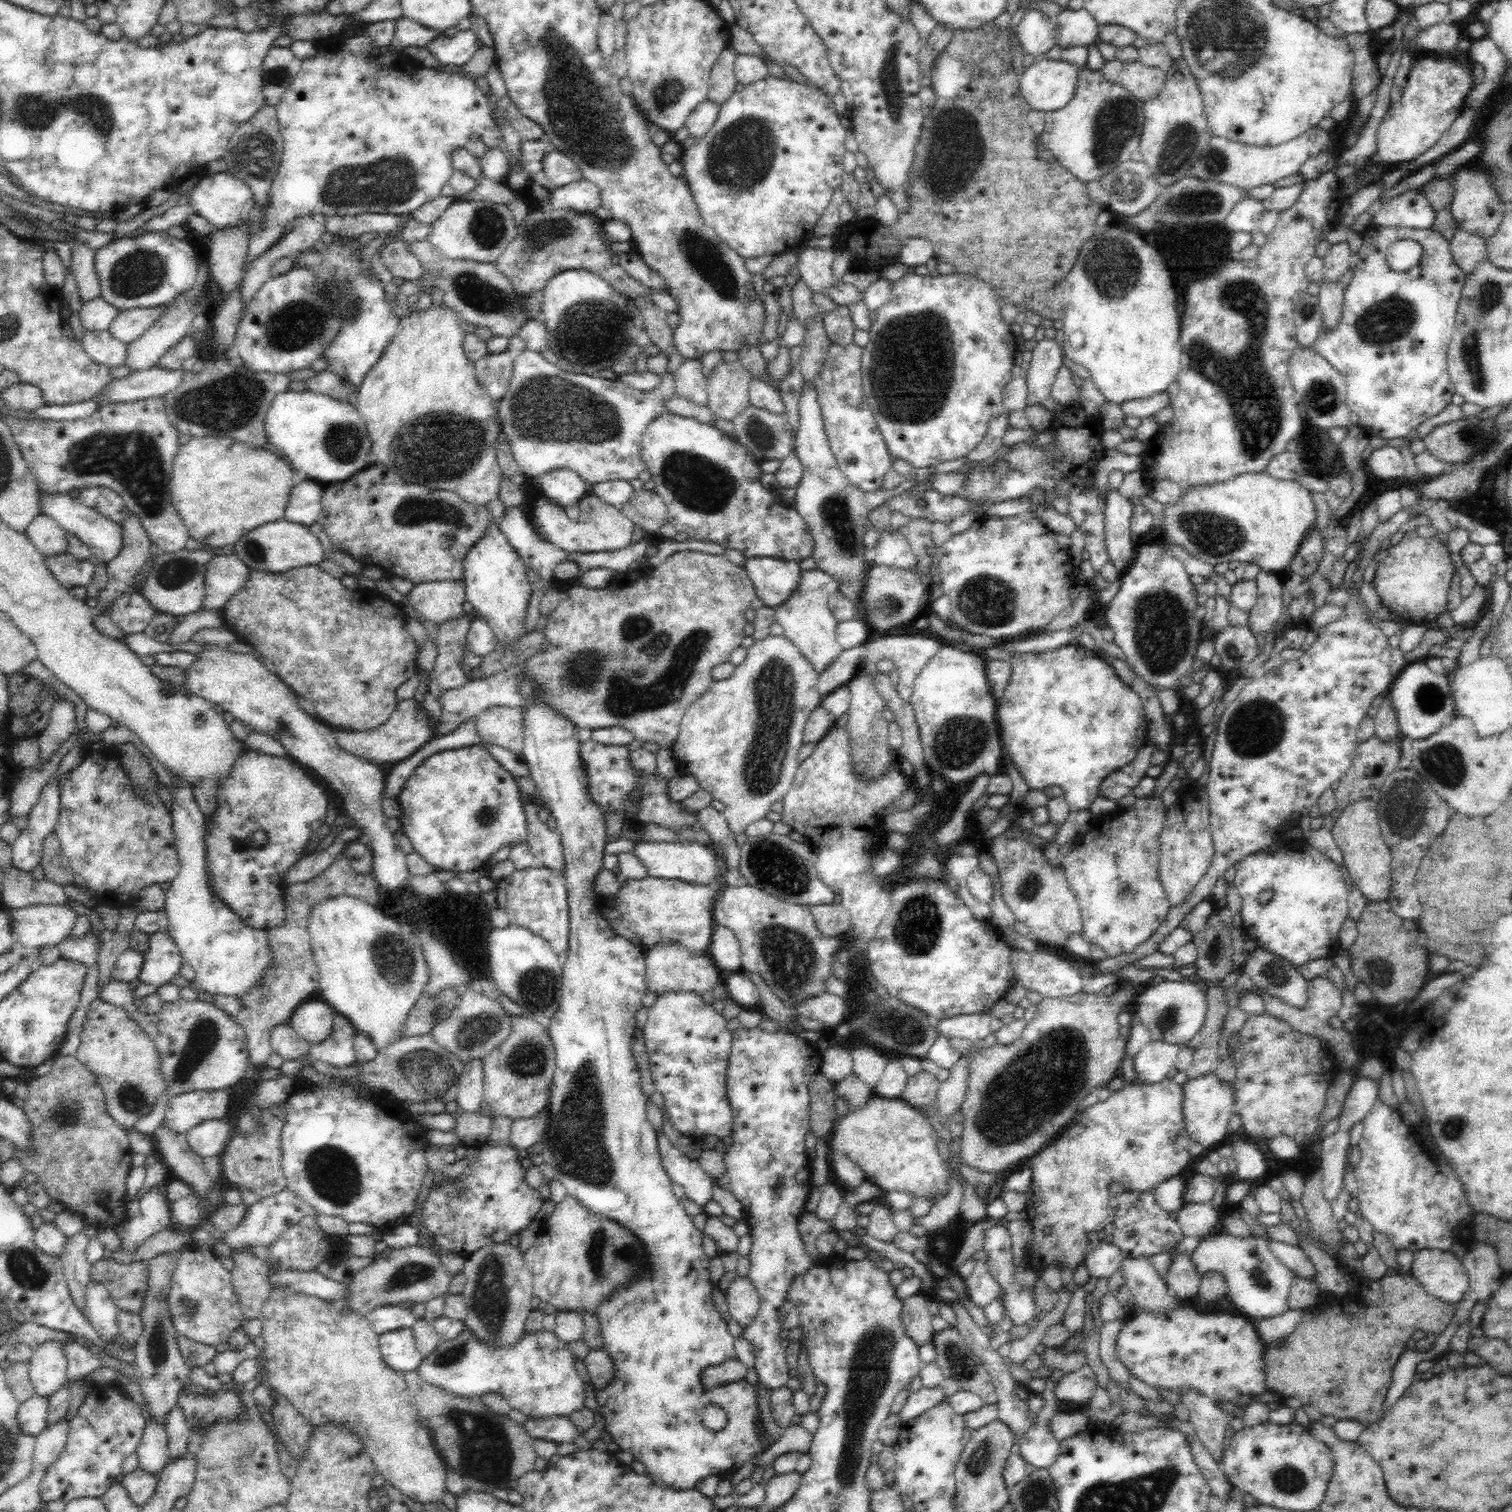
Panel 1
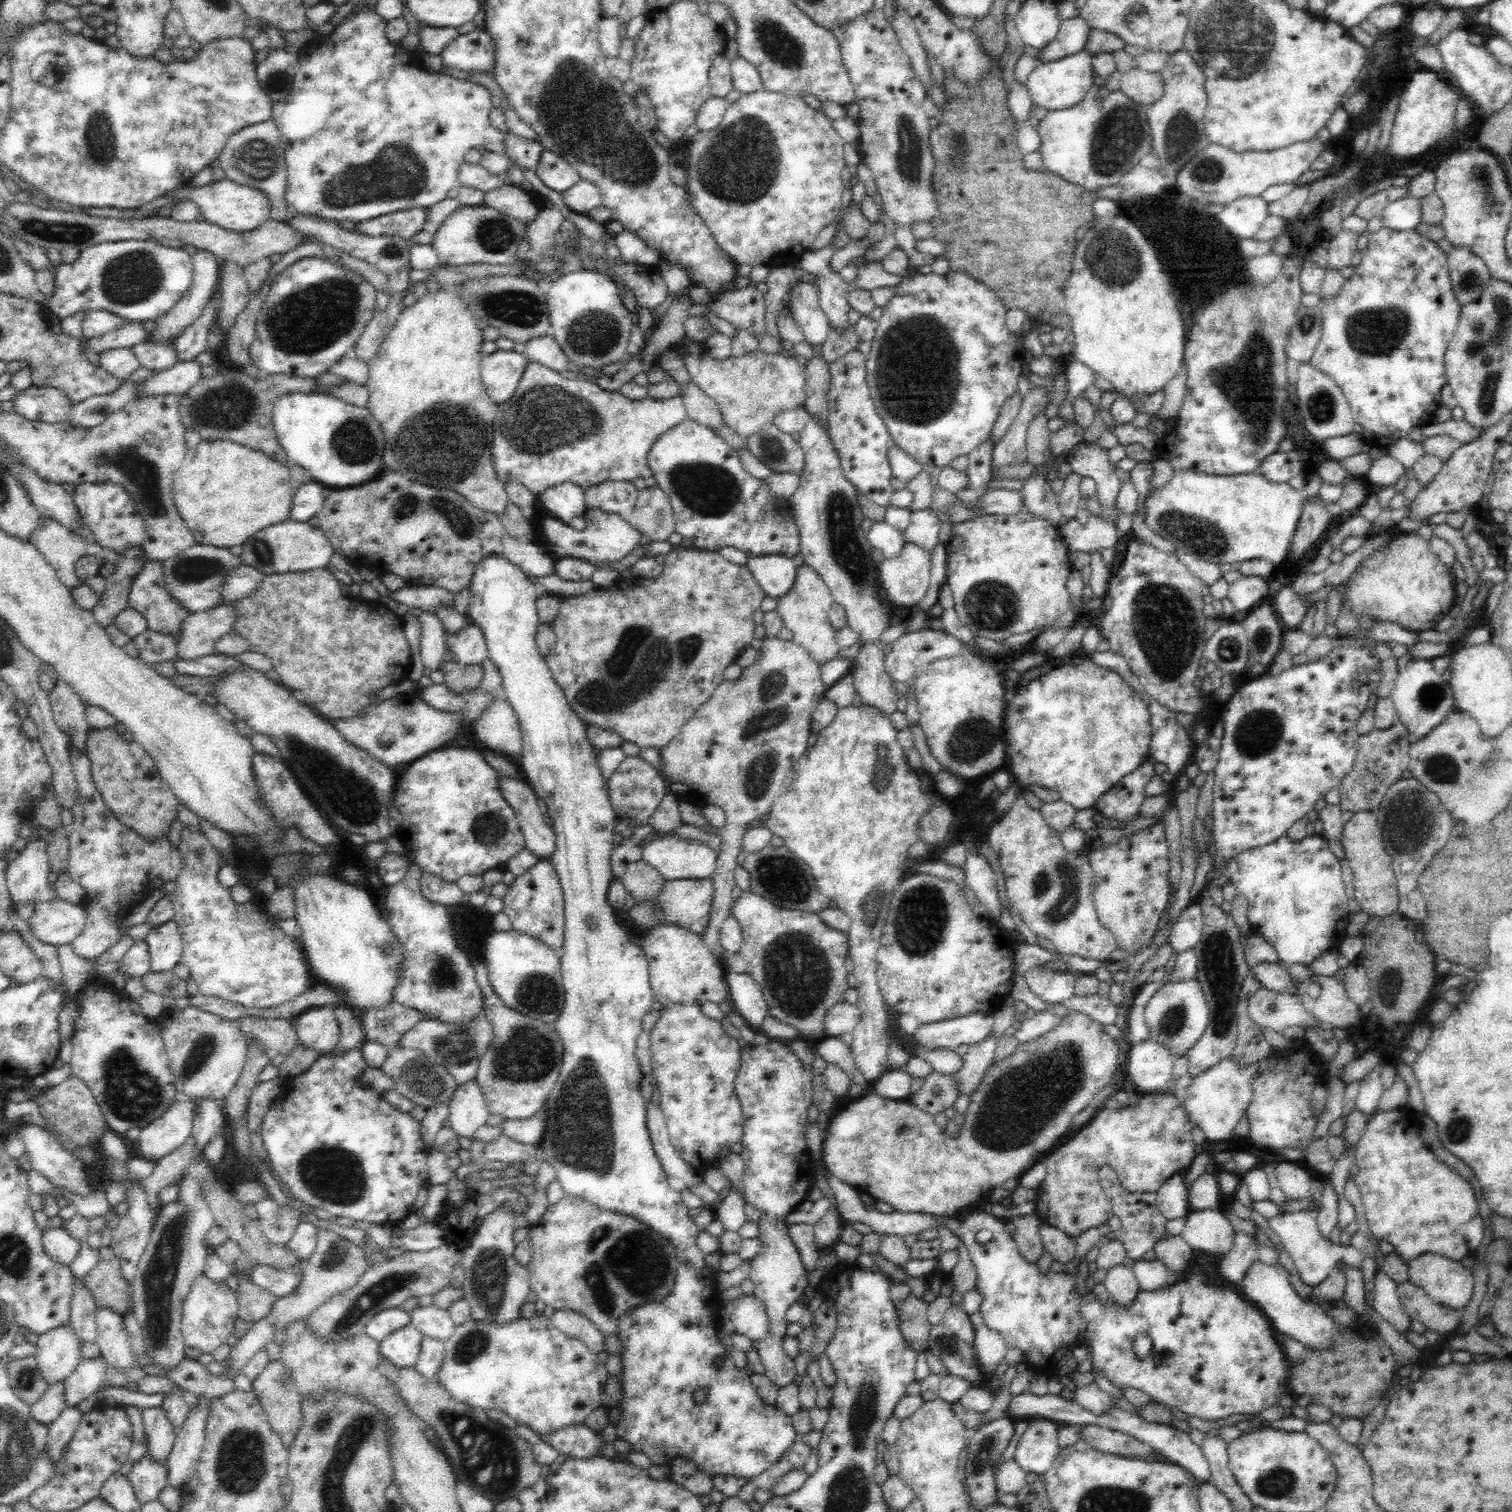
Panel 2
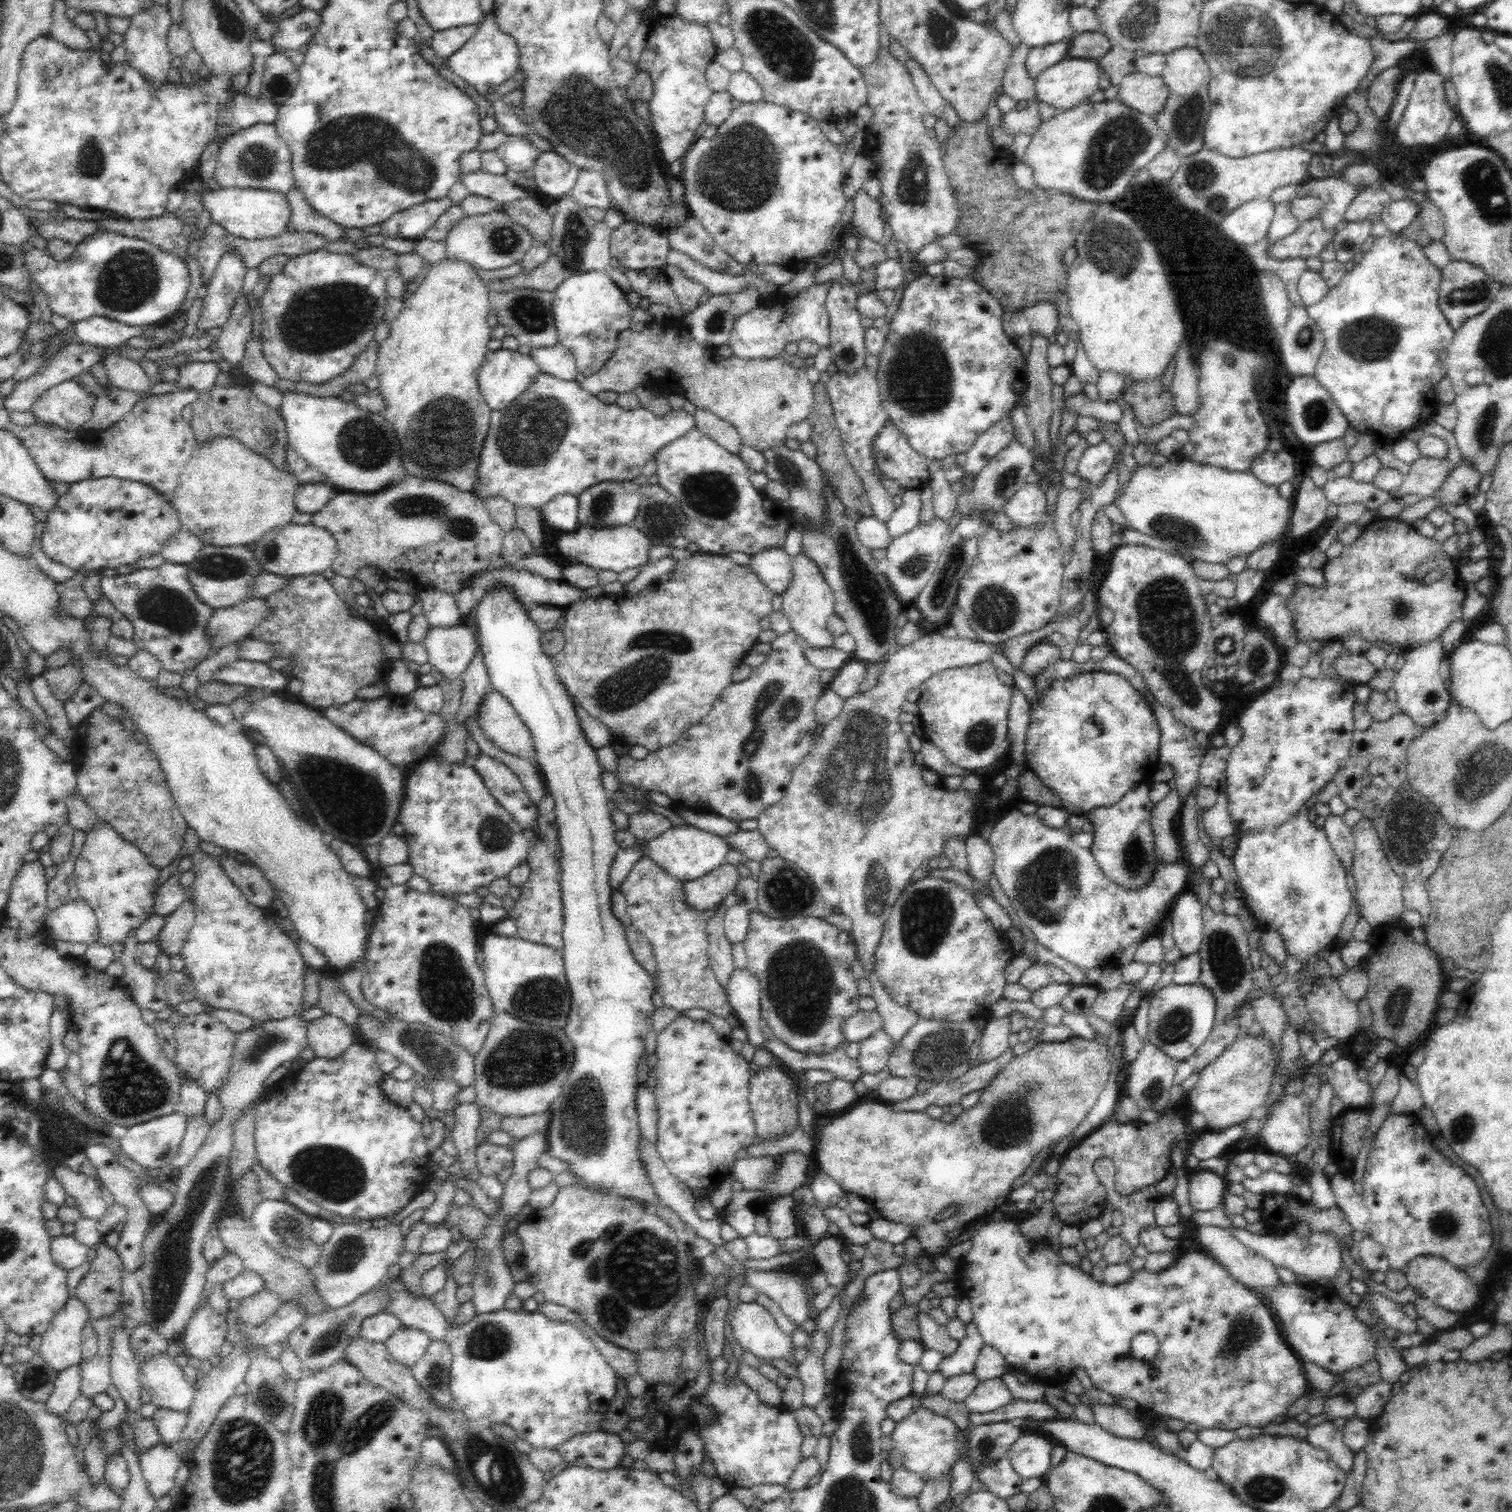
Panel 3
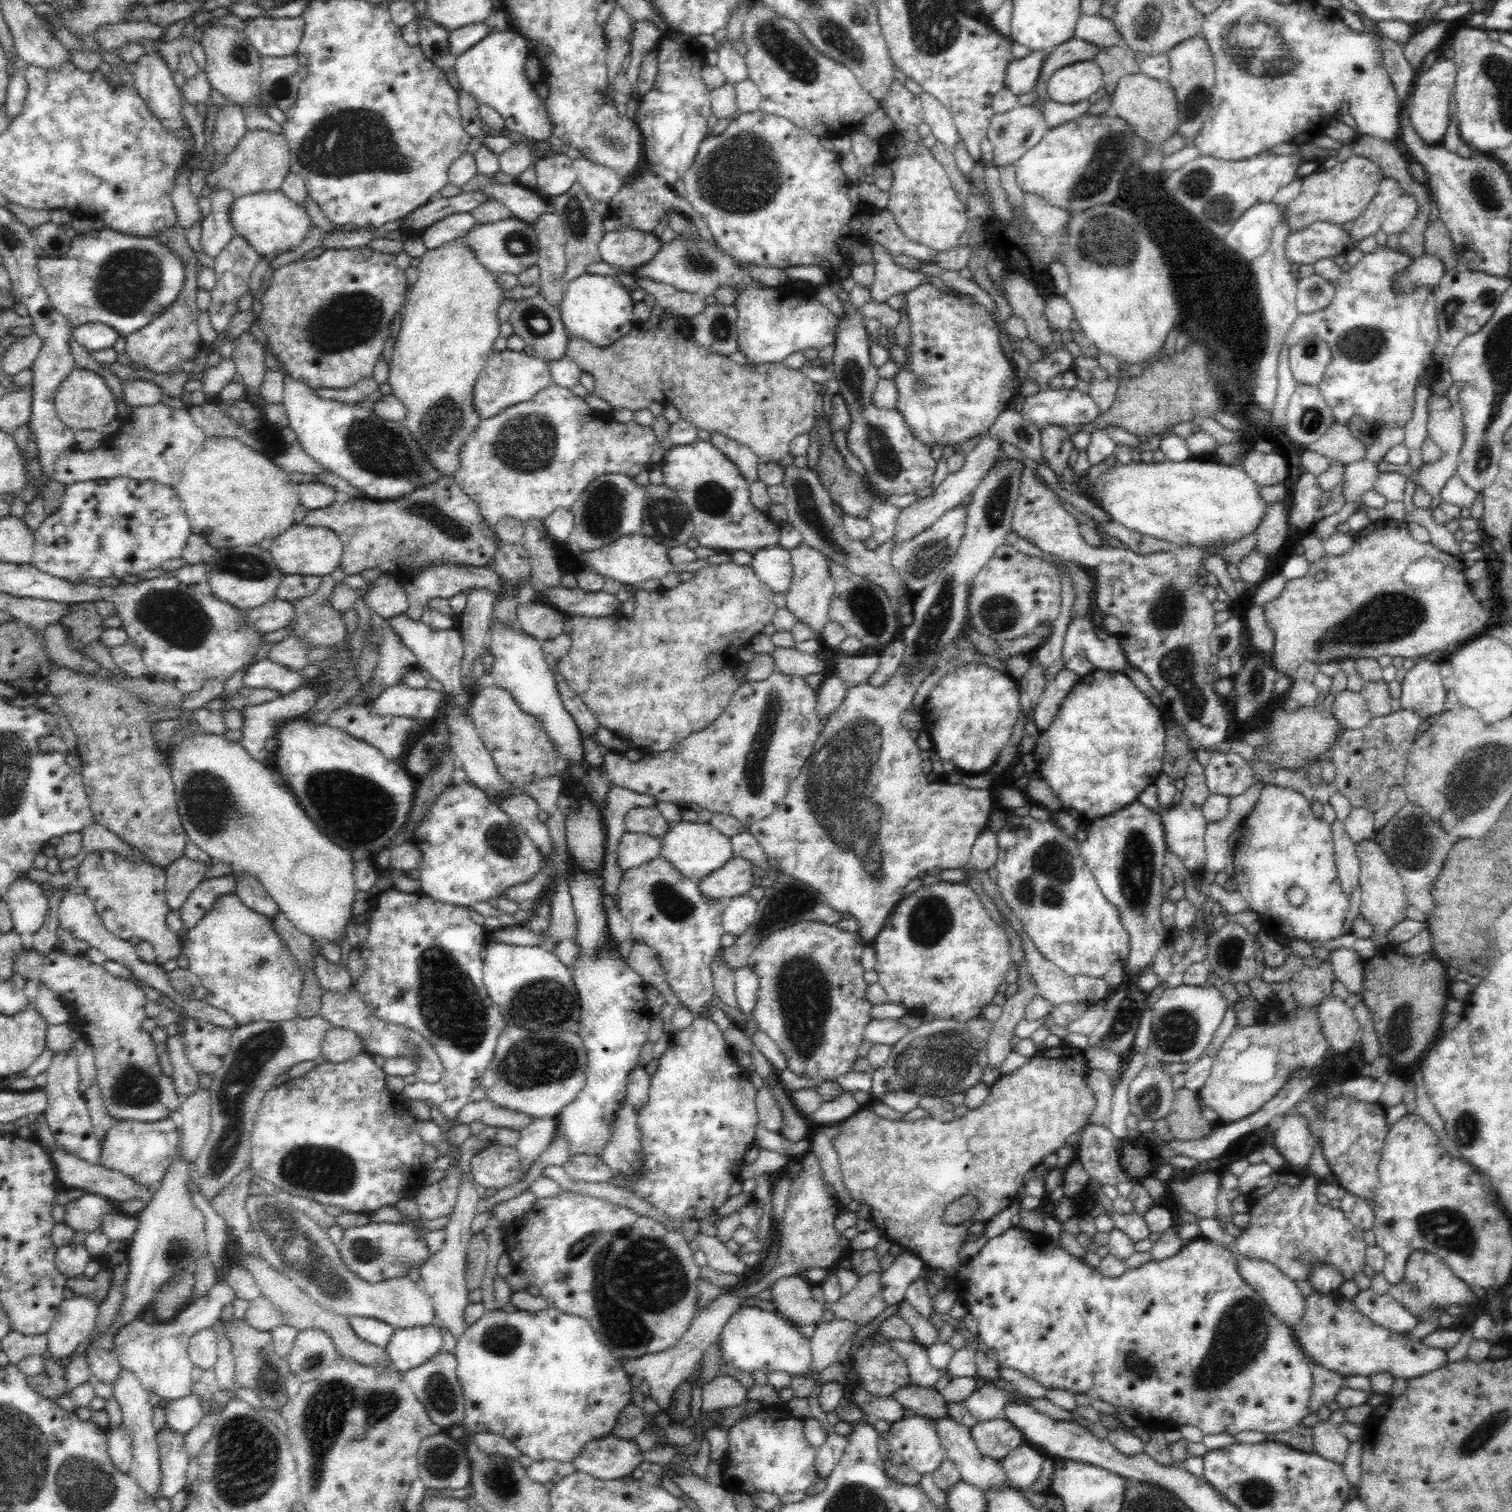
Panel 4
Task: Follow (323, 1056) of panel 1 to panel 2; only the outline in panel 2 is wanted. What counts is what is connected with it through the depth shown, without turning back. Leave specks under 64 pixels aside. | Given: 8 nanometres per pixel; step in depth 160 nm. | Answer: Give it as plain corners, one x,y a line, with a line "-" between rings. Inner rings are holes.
343,1005
335,1007
334,1012
340,1027
340,1038
338,1038
336,1048
325,1054
339,1055
340,1053
351,1051
353,1048
360,1047
365,1041
361,1017
358,1014
354,1014
354,1011
350,1007

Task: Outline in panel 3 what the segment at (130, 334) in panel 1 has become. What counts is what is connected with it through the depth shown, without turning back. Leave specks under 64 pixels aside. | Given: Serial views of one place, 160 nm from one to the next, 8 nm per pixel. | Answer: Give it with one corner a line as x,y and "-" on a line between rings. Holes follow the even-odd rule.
70,343
63,349
60,349
55,355
52,355
38,371
28,378
18,381
13,388
13,391
3,397
3,403
8,413
10,412
28,412
32,410
32,404
40,398
42,392
46,392
49,388
60,384
68,379
74,379
80,372
89,370
90,366
98,363
102,359
102,346
92,346
91,344
76,344

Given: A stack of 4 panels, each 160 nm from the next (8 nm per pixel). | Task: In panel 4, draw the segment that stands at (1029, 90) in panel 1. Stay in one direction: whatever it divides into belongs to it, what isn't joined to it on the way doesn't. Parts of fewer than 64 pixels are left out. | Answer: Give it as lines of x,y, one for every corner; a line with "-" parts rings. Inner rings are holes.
1095,60
1074,62
1051,72
1046,91
1048,98
1074,104
1086,100
1104,86
1101,68

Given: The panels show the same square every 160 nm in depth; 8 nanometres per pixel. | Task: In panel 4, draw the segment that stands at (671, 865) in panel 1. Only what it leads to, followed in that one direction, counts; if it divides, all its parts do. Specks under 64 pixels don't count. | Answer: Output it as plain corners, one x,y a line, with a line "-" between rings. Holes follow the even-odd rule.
674,822
662,837
660,856
670,861
682,875
689,879
703,879
711,872
722,868
734,857
730,837
722,834
712,823

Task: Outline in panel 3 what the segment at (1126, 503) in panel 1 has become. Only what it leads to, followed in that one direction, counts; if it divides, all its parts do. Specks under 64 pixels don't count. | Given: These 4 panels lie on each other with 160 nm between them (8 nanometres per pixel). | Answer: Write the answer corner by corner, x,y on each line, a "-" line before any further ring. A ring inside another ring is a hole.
1100,441
1093,447
1088,447
1083,452
1077,463
1076,474
1084,480
1091,482
1092,486
1099,485
1107,472
1111,469
1115,457
1114,449
1110,443

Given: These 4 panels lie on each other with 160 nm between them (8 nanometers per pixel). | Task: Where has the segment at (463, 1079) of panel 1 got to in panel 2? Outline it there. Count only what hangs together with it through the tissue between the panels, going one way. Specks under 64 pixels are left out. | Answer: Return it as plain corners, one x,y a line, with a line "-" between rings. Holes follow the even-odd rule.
475,1078
457,1086
448,1106
448,1121
457,1137
472,1140
479,1128
486,1125
489,1113

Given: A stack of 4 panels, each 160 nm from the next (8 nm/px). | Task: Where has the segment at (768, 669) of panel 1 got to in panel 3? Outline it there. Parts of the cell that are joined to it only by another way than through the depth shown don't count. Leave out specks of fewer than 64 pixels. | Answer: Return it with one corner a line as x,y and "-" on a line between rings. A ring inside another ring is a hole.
790,629
787,634
779,635
771,644
771,652
766,656
763,664
755,668
754,673
750,678
741,680
740,682
733,682
720,694
718,700
713,705
712,711
708,713
698,724
694,724
684,732
682,736
672,744
659,748
655,751
650,751
644,760
633,760
630,755
624,755
618,760
616,766
617,778
621,782
625,782
630,786
636,788
643,788
644,790
661,792
670,797
674,806
681,805
682,807
690,808
691,810
713,811
720,816
725,816
730,820
740,822
750,818
757,818
757,816
772,804
776,804
784,796
788,783
792,778
794,768
800,765
800,762
810,752
811,748
817,741
816,729
819,727
816,721
815,707
820,699
821,693
824,692
825,686
820,680
820,671
816,667
808,663
808,659
804,657
804,644
797,641
797,635
794,630
-
716,904
715,914
706,922
706,933
708,933
708,954
711,969
716,975
716,980
726,988
732,972
734,972
734,962
732,961
732,943
725,935
723,925
724,916
728,906

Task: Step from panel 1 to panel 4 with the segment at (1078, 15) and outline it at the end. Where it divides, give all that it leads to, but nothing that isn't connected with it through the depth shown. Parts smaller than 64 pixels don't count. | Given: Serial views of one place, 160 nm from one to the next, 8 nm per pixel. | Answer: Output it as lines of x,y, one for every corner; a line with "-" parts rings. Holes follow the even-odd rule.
1031,51
1024,58
1013,58
1005,70
1005,86
1016,95
1032,91
1046,57
1047,51

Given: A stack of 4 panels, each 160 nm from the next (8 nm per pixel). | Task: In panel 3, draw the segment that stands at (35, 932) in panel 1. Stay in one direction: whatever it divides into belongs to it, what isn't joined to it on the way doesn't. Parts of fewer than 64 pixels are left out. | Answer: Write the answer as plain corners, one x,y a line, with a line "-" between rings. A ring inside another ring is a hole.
78,898
50,913
46,912
43,921
46,921
45,928
53,937
66,942
96,944
96,915
84,899

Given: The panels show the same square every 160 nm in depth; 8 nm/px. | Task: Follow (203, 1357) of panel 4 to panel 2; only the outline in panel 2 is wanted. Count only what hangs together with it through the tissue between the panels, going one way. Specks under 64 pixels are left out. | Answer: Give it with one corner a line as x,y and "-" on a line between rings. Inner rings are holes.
204,1271
192,1282
190,1292
182,1306
181,1332
186,1346
197,1348
204,1354
210,1354
218,1346
226,1344
233,1332
234,1321
238,1316
237,1293
231,1291
225,1282
210,1280

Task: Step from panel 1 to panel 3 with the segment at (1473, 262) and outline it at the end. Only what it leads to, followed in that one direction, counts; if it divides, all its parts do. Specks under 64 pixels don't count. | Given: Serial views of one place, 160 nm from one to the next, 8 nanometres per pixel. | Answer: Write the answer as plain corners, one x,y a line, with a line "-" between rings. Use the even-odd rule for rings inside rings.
1452,259
1452,262
1448,266
1444,266
1441,271
1442,282
1438,292
1438,305
1454,331
1458,330
1468,318
1484,312
1504,287
1500,282
1490,278
1479,266
1474,266
1474,264
1463,260

